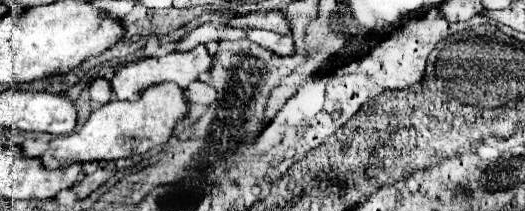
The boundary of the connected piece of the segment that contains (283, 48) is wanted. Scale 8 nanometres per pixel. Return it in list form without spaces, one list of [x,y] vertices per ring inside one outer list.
[[[248,30],[246,38],[260,44],[262,48],[266,48],[274,54],[280,54],[280,56],[286,56],[286,54],[294,52],[292,36],[280,36],[276,32],[268,32],[268,30]]]

